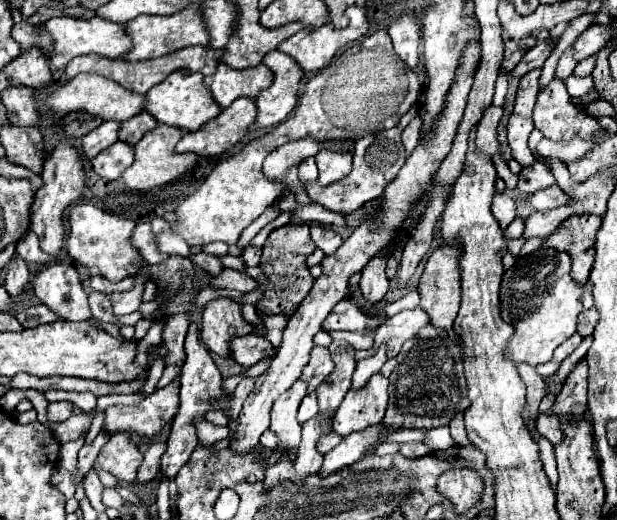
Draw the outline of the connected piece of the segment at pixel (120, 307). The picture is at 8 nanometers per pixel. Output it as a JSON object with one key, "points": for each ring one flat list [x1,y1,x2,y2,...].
{"points":[[135,276,135,286,127,292,113,292,111,294,111,306,113,314,131,314,139,308,141,296,143,296,143,284,147,282,145,276]]}

